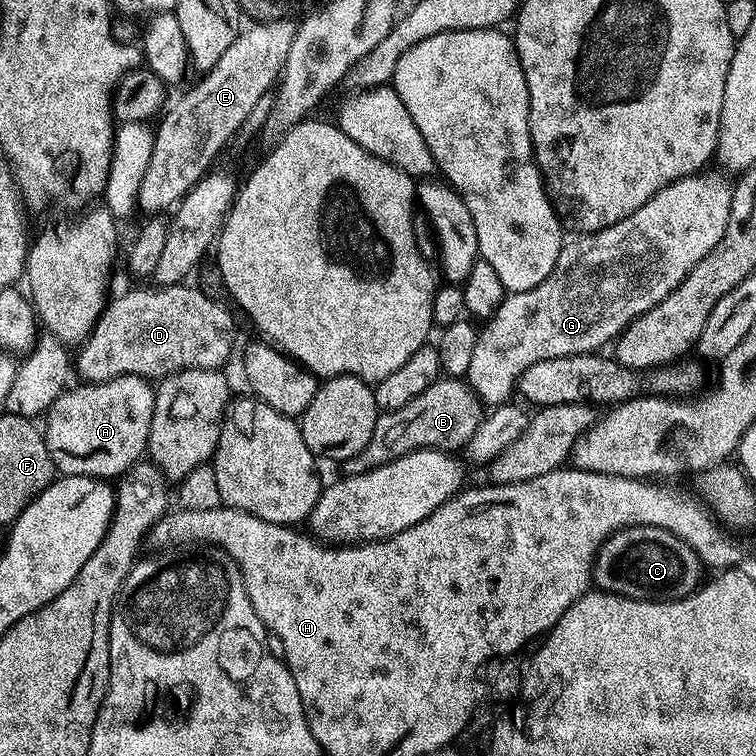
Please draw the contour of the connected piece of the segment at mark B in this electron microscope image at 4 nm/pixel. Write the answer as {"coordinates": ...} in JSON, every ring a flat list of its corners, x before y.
{"coordinates":[[444,376,435,380,418,398,406,402,402,410,380,412,374,422,374,434,370,434,370,442,354,454,354,458,343,461,344,476,353,476,374,470,378,466,386,466,386,462,394,462,420,448,438,448,441,450,460,450,464,443,472,437,474,430,484,420,485,405,463,379,455,376]]}

